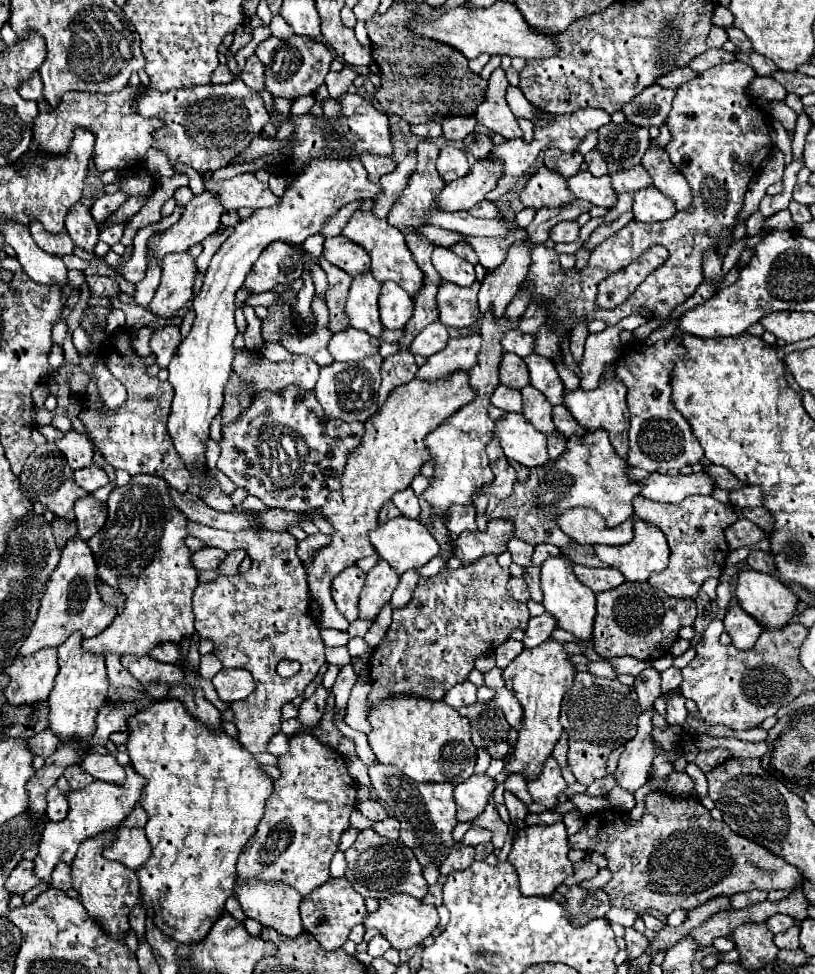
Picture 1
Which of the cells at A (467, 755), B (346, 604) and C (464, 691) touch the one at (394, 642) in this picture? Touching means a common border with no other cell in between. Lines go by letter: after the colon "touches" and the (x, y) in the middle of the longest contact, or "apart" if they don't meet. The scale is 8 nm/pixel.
A: touches (408, 694)
B: apart
C: touches (453, 686)

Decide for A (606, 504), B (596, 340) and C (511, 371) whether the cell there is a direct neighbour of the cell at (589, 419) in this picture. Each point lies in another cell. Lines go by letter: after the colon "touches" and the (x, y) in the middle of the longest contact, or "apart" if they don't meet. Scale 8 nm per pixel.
A: touches (609, 441)
B: touches (598, 381)
C: apart

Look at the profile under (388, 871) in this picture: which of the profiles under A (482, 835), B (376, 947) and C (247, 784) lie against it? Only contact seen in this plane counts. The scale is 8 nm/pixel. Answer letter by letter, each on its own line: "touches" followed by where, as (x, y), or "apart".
A: apart
B: apart
C: apart

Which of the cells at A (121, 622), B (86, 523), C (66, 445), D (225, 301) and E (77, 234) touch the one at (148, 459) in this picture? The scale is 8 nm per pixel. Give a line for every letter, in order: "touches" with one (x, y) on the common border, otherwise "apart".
A: touches (155, 475)
B: apart
C: touches (90, 440)
D: touches (170, 435)
E: apart

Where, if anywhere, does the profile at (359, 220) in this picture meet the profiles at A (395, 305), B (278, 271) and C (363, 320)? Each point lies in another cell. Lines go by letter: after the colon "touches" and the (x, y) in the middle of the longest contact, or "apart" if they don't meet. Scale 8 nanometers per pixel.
A: touches (399, 287)
B: apart
C: touches (375, 277)

